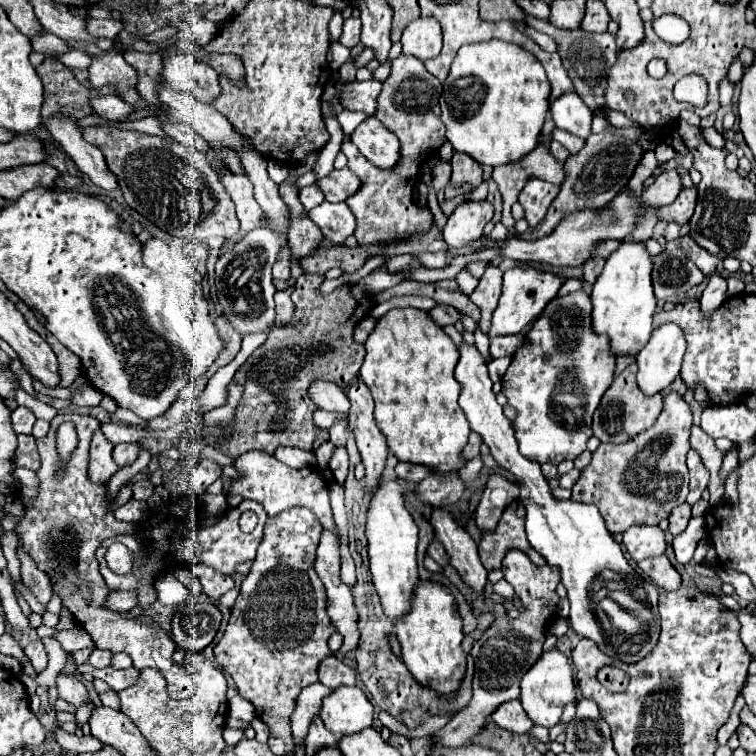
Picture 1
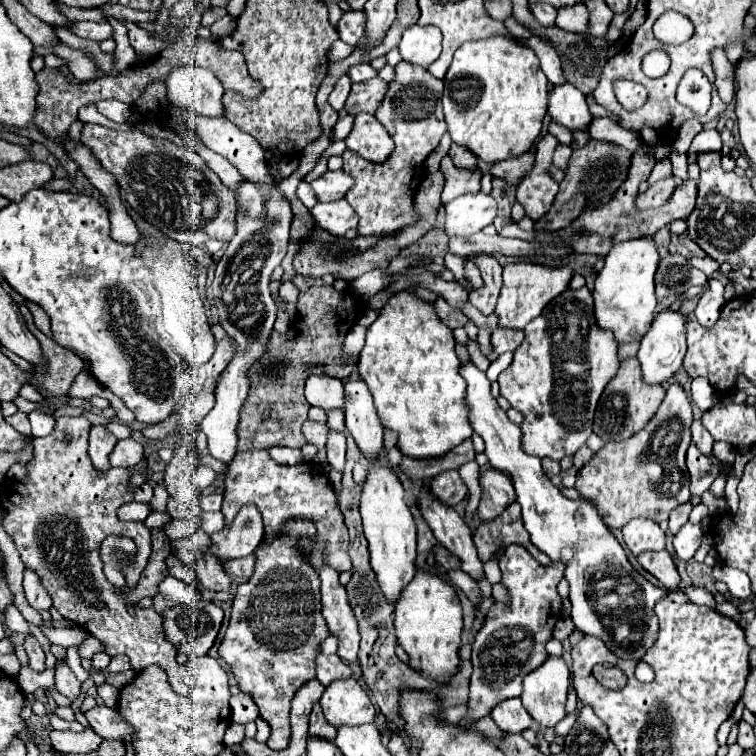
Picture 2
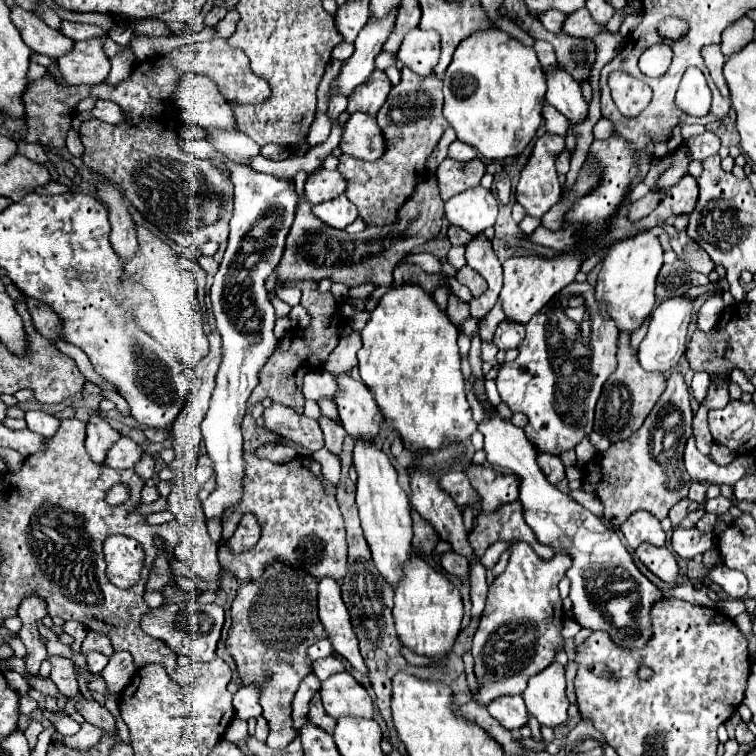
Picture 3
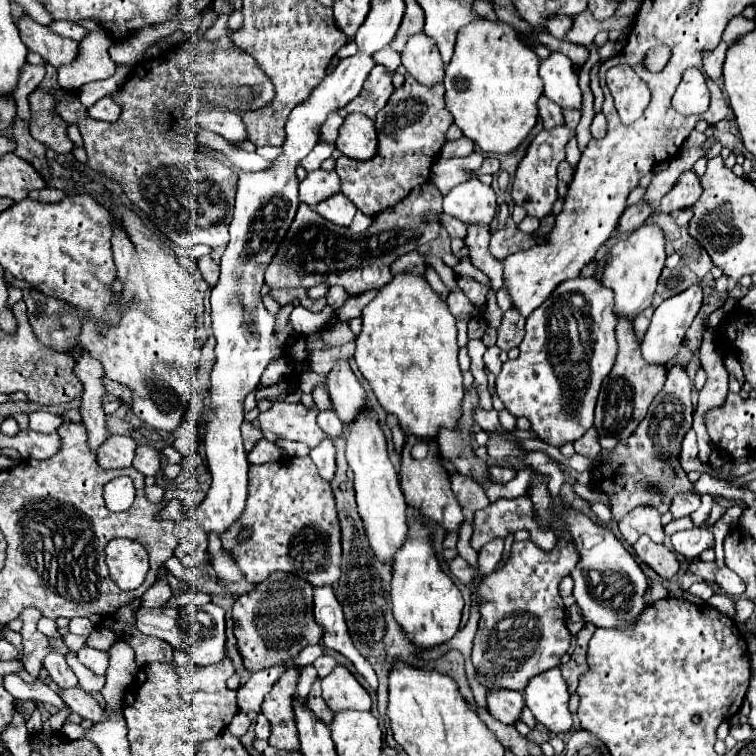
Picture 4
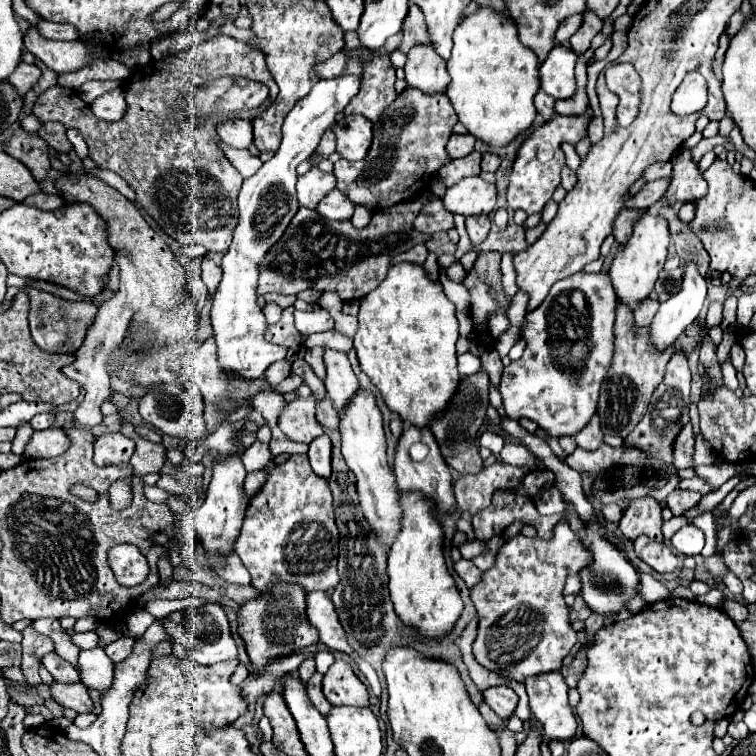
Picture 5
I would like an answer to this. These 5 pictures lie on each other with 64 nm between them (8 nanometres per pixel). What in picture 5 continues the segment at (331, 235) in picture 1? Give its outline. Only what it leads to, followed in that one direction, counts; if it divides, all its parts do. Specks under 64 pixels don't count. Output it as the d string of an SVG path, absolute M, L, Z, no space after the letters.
M330 190L320 204L316 206L318 214L330 220L344 220L344 218L352 218L354 214L354 202L348 202L348 198L340 192L340 190Z

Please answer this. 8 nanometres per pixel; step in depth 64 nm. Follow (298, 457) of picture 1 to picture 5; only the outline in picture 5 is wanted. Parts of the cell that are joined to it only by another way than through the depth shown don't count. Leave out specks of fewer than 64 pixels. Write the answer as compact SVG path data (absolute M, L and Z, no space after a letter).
M254 442L242 454L242 462L244 462L244 468L246 468L248 474L264 468L270 458L272 456L270 456L270 450L268 450L268 444L262 444L262 442Z

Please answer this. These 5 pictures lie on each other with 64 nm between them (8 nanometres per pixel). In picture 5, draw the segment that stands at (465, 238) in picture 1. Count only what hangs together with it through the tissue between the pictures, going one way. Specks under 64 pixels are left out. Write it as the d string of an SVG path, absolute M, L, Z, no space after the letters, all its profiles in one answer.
M480 176L462 178L458 184L450 186L442 198L450 212L458 214L488 214L496 206L496 186L484 182Z

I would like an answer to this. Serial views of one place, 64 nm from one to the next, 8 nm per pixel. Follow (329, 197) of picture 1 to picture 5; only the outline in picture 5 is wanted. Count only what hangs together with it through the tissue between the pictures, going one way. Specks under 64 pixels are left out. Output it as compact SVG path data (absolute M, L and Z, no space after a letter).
M312 168L304 176L298 176L298 202L300 206L314 208L332 188L336 188L336 178L334 174L326 174L318 168Z

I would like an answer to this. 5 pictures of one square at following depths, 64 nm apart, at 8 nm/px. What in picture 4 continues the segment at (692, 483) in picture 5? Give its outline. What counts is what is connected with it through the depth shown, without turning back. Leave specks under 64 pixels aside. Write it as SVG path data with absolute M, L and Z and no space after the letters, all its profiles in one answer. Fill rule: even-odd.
M674 364L666 374L666 384L664 384L662 392L656 394L656 398L652 400L652 406L650 406L646 418L638 424L638 428L634 430L632 436L628 436L626 440L620 440L618 446L612 450L610 462L606 464L612 480L600 482L598 490L606 492L610 496L610 508L612 508L616 522L640 504L650 504L660 514L664 514L670 508L672 496L678 492L698 490L700 494L734 498L736 488L730 486L728 482L718 482L718 480L710 478L710 480L692 484L678 462L680 442L682 442L684 434L688 432L688 428L692 426L694 408L690 402L690 394L692 394L692 382L686 374L686 368L682 364ZM658 488L664 490L662 496L652 494L652 490L658 490Z

